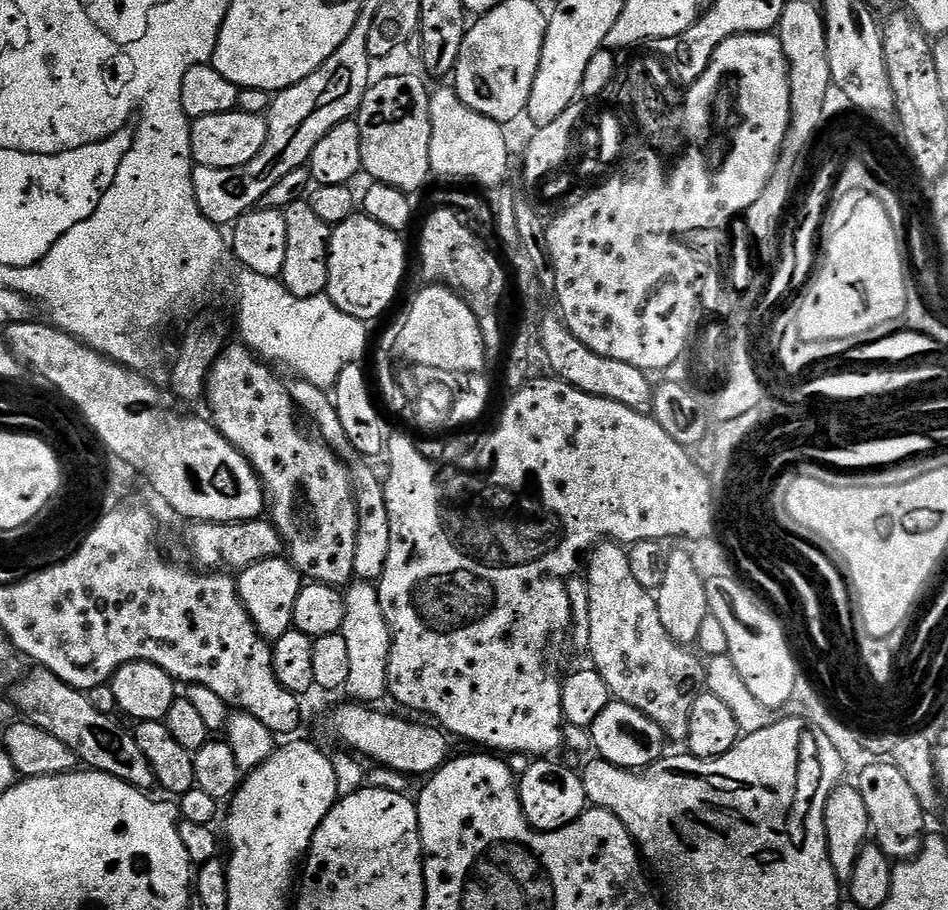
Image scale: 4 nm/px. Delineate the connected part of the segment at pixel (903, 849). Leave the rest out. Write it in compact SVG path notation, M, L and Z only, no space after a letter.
M877 762L862 770L855 777L854 784L862 794L862 802L866 802L866 814L874 844L885 853L889 861L903 862L919 854L926 835L926 813L922 806L918 806L918 797L910 791L902 770L898 770L891 762Z

